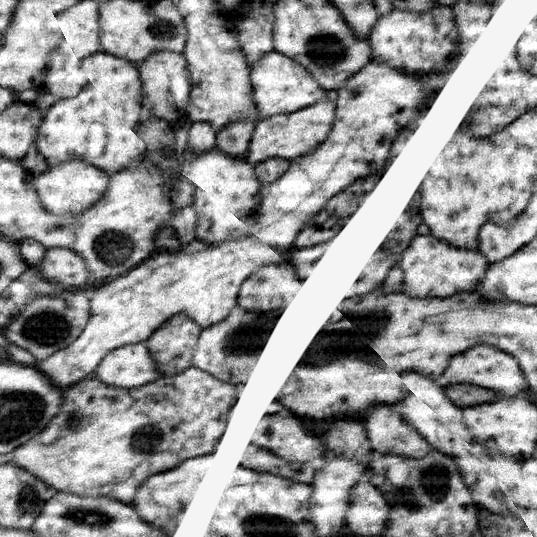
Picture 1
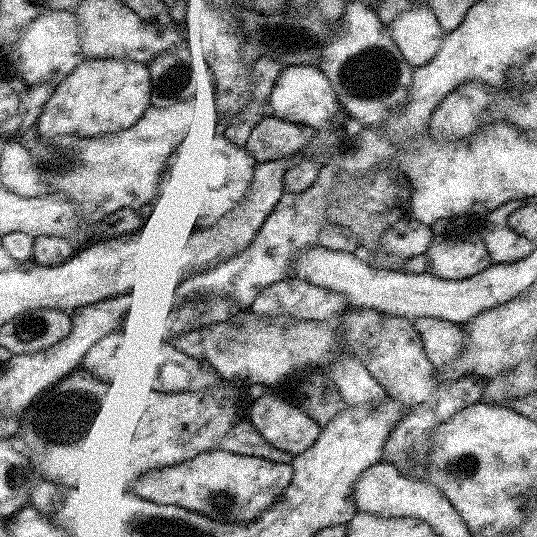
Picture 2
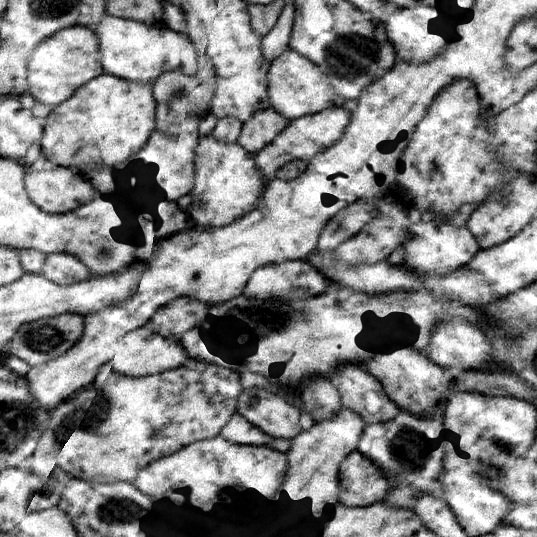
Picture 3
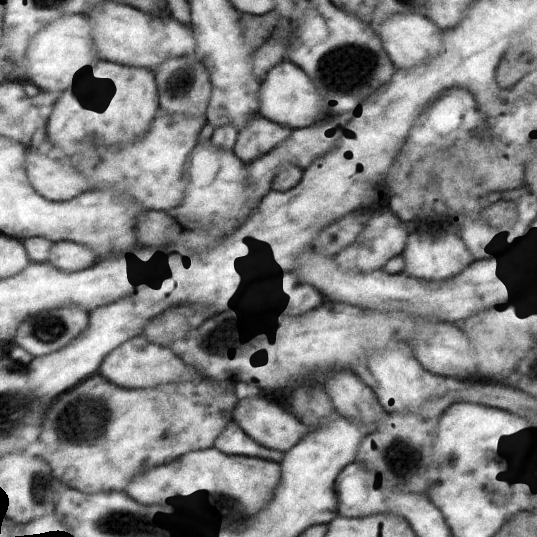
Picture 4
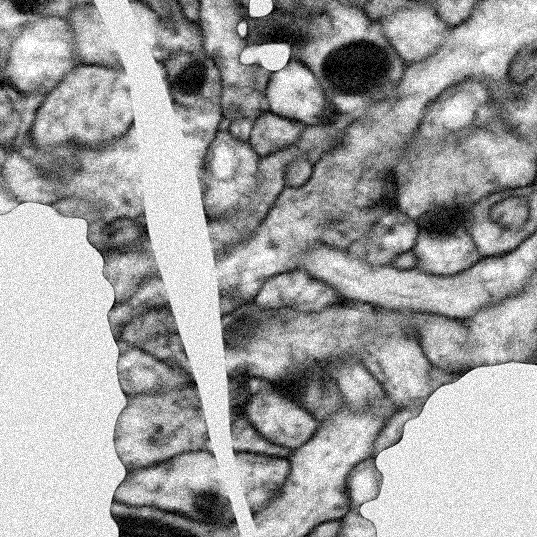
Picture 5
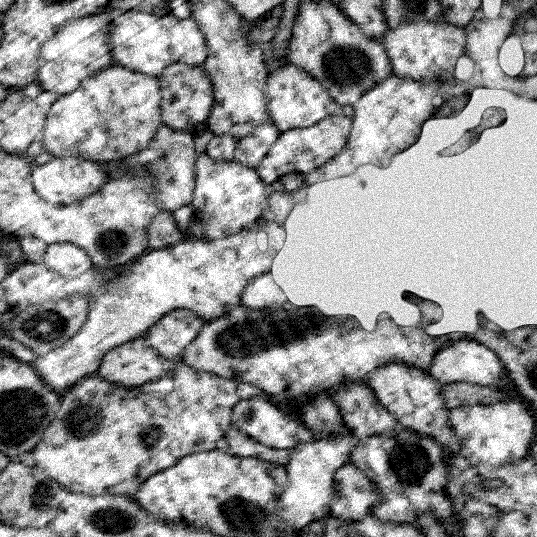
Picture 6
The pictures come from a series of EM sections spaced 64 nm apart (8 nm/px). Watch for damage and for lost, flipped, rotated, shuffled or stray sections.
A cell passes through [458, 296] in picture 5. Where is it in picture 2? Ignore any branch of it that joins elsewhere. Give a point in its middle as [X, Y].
[460, 300]

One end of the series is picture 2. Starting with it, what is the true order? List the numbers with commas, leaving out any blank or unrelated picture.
2, 5, 4, 3, 6, 1

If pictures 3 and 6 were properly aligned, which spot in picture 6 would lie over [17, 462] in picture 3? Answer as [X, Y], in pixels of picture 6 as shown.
[21, 451]

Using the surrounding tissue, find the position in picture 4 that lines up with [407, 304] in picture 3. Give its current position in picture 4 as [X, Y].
[403, 315]

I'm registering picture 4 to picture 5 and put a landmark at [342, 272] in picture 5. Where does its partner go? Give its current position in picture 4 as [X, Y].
[330, 276]

